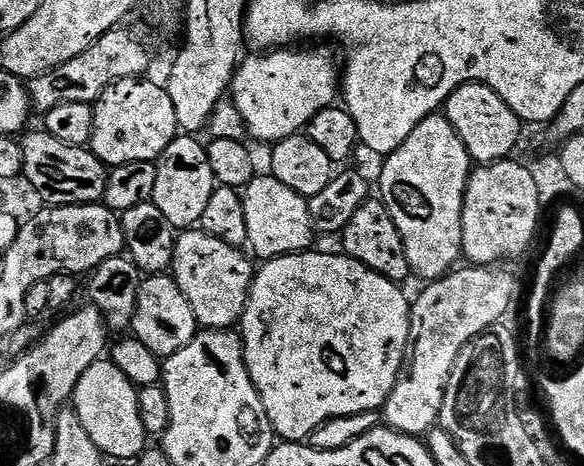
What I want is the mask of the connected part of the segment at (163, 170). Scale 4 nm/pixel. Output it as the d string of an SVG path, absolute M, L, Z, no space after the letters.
M179 134L164 150L164 154L158 157L156 163L158 169L152 201L154 205L164 213L168 222L172 222L175 230L190 230L201 225L204 209L208 207L208 201L211 200L216 187L212 166L208 166L206 144L193 135Z

